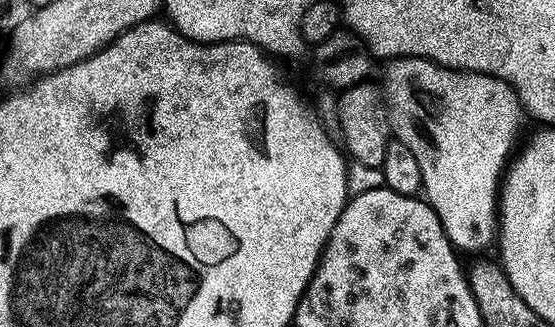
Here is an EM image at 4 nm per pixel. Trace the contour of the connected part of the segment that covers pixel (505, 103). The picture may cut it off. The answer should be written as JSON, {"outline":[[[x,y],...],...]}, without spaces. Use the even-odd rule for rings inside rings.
{"outline":[[[400,56],[391,59],[387,64],[390,65],[386,68],[384,91],[386,93],[386,101],[390,103],[390,126],[396,139],[404,142],[404,146],[408,146],[408,150],[412,150],[412,154],[420,166],[422,192],[426,203],[432,206],[432,210],[440,218],[440,226],[444,228],[444,234],[450,239],[451,244],[454,245],[459,253],[478,252],[481,248],[488,247],[489,244],[491,247],[496,240],[500,181],[508,167],[508,161],[515,151],[516,143],[514,144],[514,139],[518,135],[520,135],[519,137],[523,135],[522,116],[524,117],[524,109],[521,100],[515,94],[512,85],[506,84],[500,78],[489,76],[483,72],[464,72],[456,68],[445,68],[443,64],[437,64],[434,60],[427,60],[424,56]]]}

